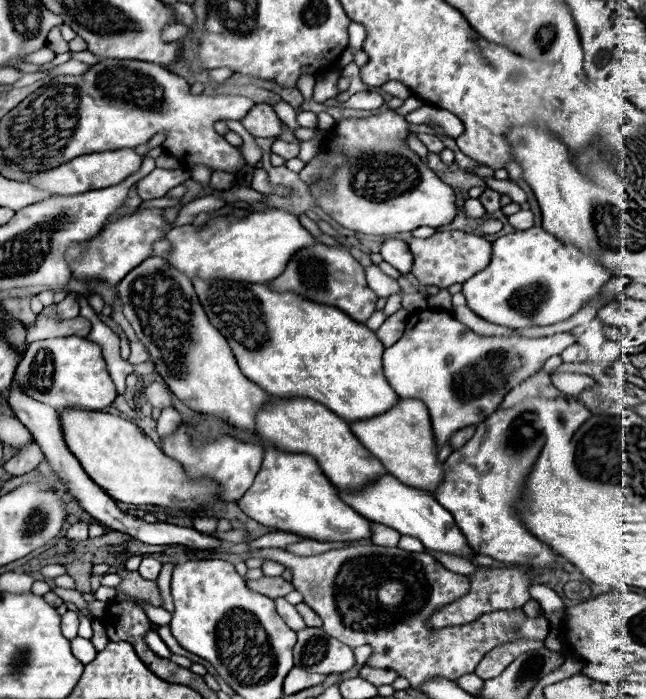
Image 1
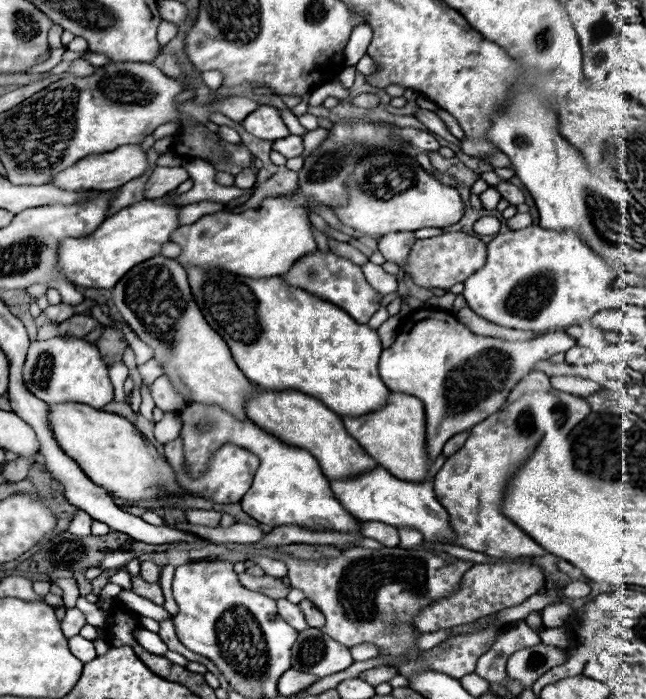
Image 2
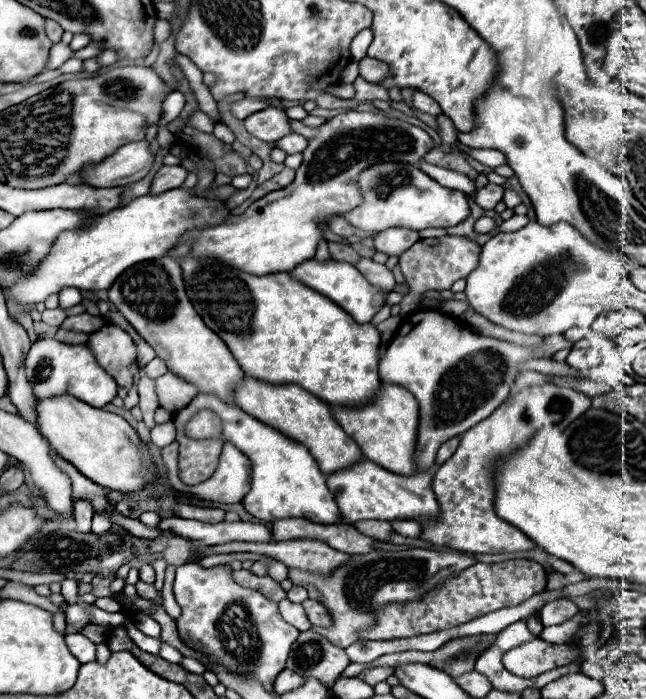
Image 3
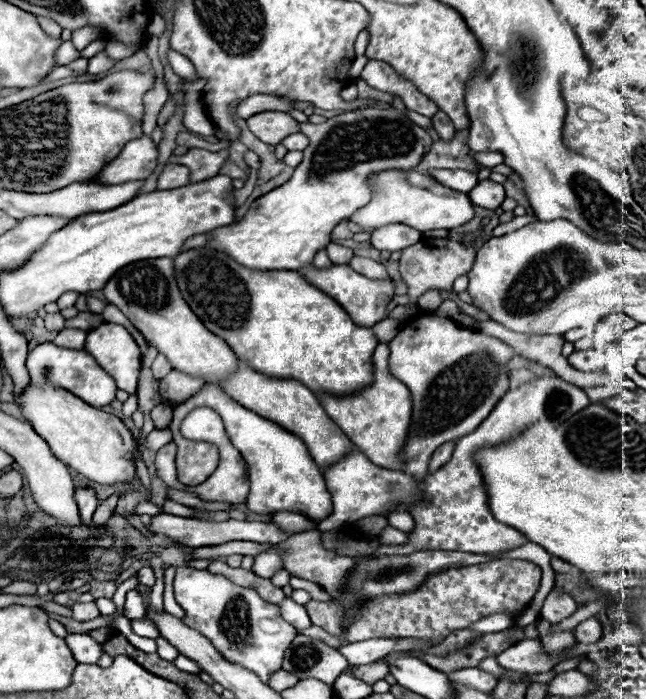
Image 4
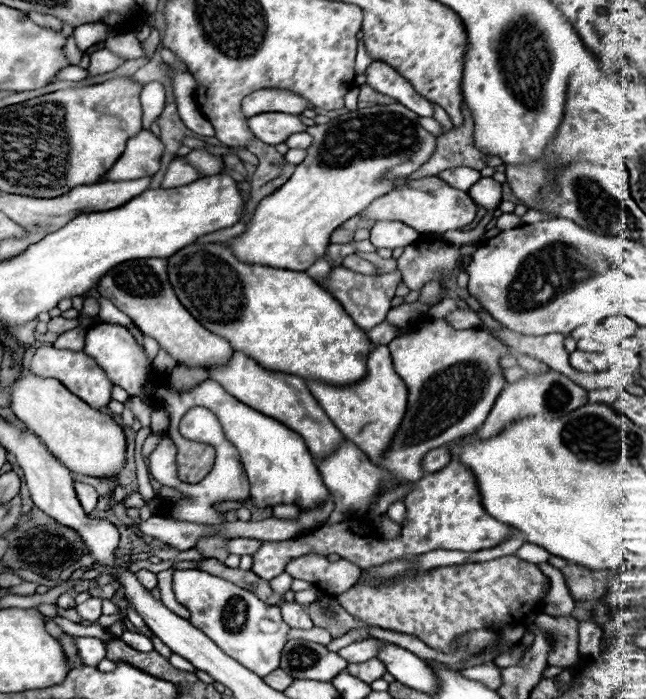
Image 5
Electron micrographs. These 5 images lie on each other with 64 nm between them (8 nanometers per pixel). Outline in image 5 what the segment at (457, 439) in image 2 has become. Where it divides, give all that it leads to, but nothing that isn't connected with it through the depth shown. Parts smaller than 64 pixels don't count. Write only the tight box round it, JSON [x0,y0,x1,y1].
[422,446,450,472]

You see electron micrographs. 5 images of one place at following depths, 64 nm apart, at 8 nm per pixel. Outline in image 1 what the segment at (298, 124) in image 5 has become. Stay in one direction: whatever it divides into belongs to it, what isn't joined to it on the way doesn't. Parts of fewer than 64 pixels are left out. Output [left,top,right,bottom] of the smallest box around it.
[240,104,282,138]

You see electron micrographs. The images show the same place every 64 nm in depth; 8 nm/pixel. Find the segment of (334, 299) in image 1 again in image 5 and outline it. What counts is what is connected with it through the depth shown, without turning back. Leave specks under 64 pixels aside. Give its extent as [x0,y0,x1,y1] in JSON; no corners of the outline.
[324,266,402,330]

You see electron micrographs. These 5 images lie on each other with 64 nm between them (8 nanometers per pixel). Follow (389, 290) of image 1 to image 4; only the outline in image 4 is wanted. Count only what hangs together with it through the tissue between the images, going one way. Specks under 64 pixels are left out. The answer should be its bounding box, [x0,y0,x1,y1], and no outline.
[348,256,390,280]

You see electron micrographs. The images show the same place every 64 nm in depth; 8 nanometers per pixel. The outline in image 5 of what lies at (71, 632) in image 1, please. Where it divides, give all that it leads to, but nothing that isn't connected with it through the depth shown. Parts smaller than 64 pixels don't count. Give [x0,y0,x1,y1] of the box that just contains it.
[76,596,102,622]

